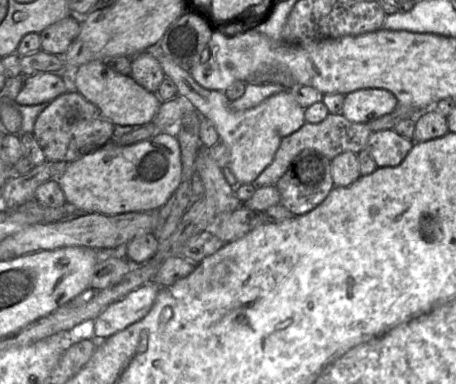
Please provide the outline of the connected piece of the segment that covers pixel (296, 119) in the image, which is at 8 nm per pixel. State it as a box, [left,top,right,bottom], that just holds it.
[145,45,306,185]

